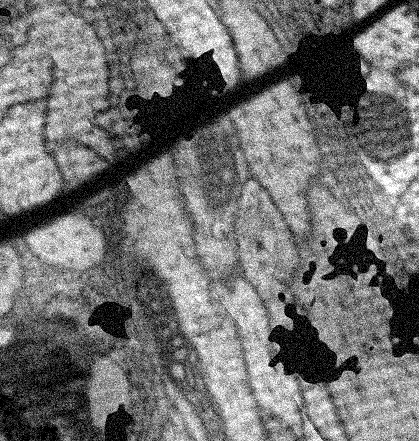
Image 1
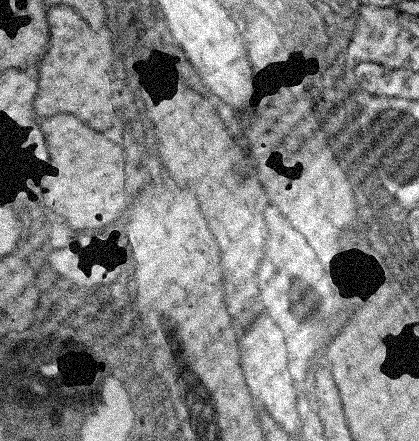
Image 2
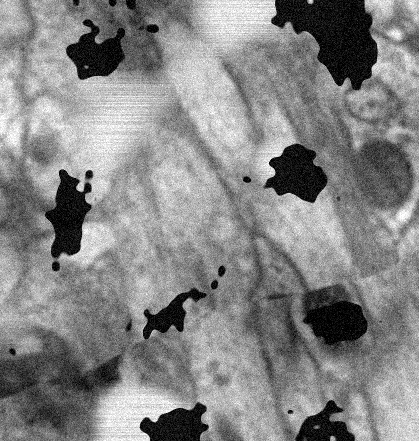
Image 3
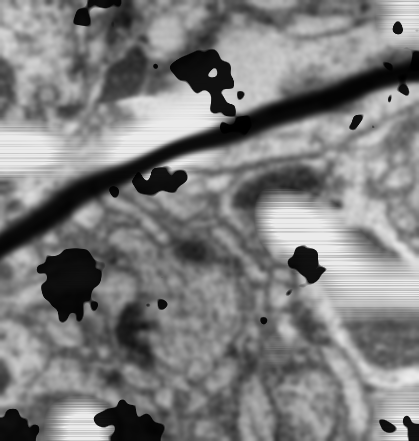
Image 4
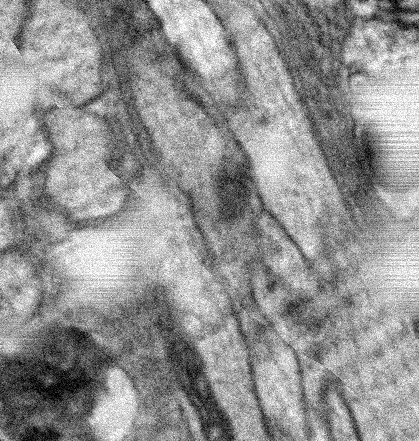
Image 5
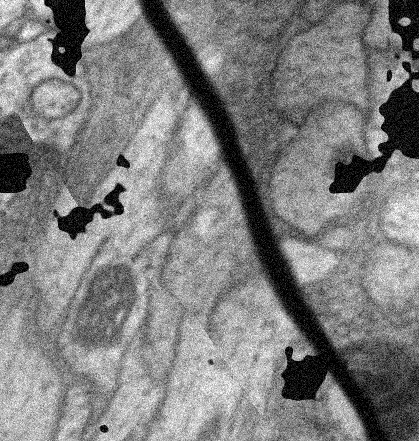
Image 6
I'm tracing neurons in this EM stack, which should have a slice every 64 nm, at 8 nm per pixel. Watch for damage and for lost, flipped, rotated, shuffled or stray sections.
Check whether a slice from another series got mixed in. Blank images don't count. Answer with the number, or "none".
4

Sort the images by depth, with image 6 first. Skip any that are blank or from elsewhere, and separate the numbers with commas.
6, 3, 2, 5, 1

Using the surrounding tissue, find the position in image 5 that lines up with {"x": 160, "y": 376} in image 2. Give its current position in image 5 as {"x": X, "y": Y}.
{"x": 164, "y": 366}

